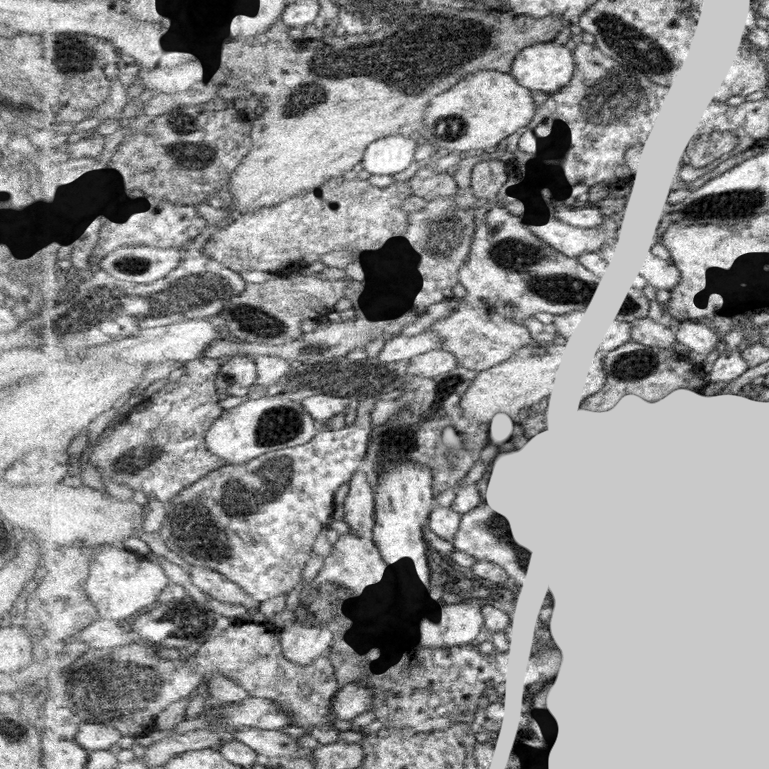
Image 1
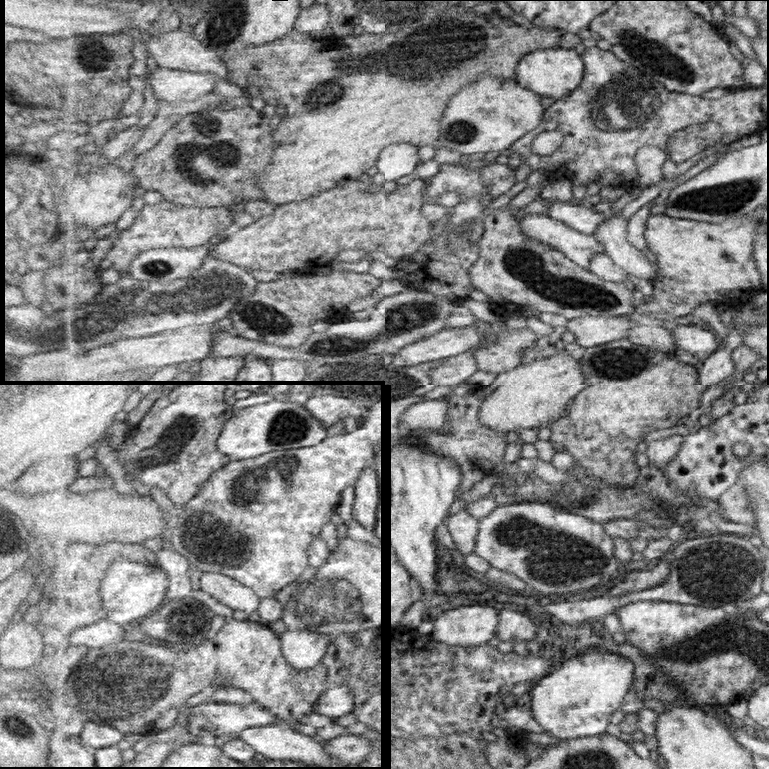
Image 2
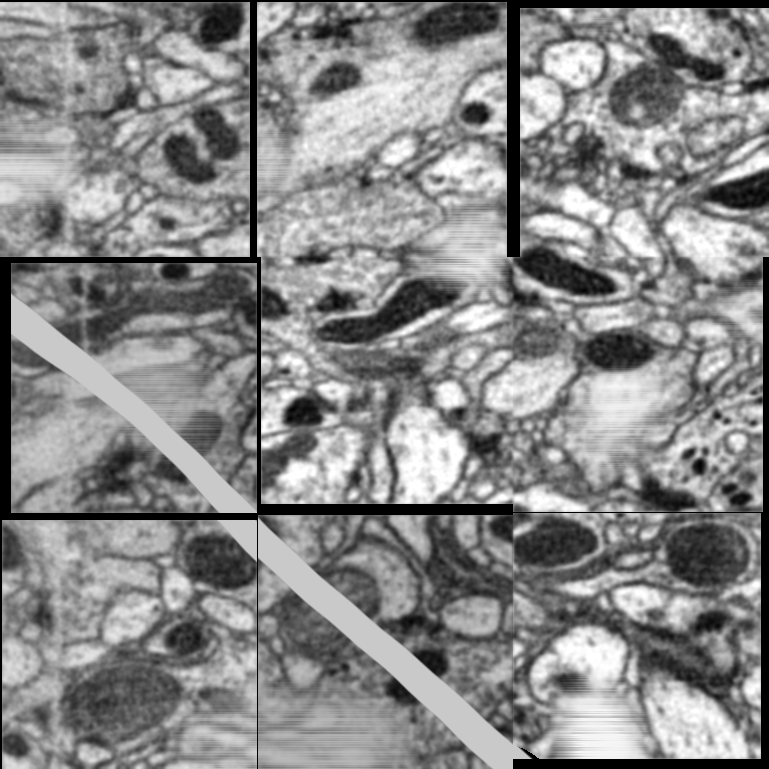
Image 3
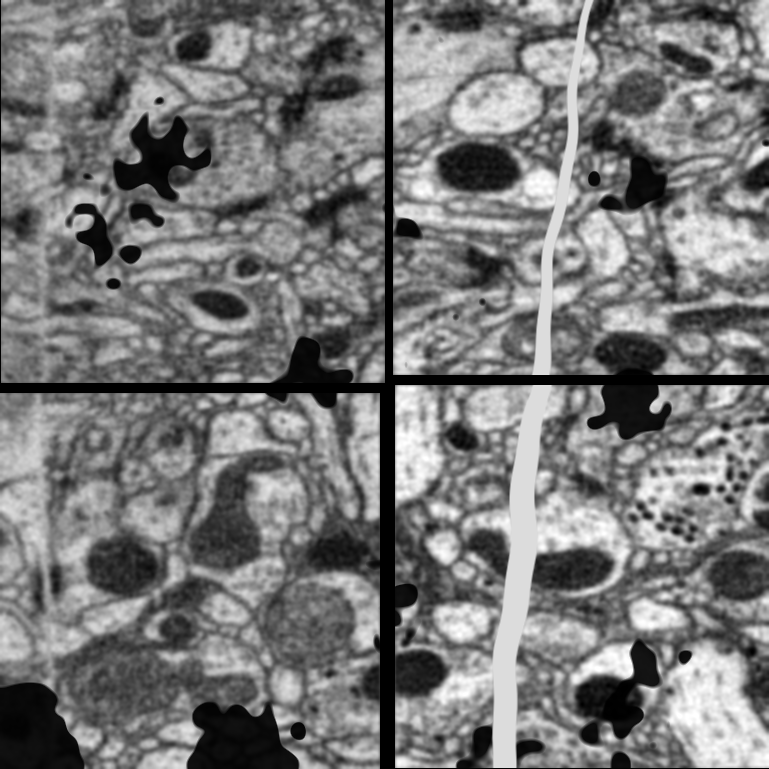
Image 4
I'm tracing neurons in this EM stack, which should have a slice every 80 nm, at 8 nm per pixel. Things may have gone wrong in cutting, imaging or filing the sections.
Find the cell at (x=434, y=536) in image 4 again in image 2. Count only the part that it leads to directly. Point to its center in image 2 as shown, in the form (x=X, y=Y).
(x=465, y=528)

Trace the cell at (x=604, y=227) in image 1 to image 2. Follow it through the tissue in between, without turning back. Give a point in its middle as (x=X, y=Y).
(x=581, y=247)

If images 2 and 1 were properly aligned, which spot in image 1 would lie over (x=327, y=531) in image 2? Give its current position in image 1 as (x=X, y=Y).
(x=323, y=531)

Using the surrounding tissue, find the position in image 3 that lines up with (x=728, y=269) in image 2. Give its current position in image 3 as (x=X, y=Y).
(x=734, y=257)

